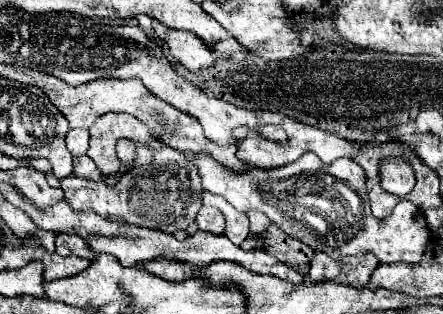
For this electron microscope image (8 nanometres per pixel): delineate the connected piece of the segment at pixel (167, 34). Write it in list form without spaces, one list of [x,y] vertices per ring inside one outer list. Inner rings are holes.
[[[154,23],[154,31],[170,47],[170,55],[180,61],[188,71],[200,71],[214,65],[214,57],[202,39],[188,31],[168,29],[162,23]]]

